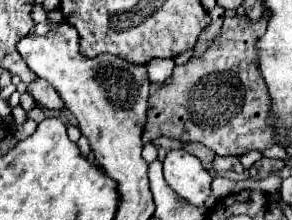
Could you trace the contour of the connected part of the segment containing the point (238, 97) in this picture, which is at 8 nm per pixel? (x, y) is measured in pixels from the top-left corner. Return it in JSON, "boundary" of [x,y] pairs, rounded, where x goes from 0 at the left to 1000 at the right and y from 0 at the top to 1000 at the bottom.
{"boundary":[[[839,73],[764,82],[757,155],[716,218],[634,300],[599,300],[586,364],[510,436],[490,655],[572,618],[688,645],[743,709],[825,709],[853,682],[935,664],[942,609],[914,573],[928,536],[928,445],[887,336],[873,236],[873,191],[908,155],[908,127],[908,73],[887,100],[846,100]]]}

